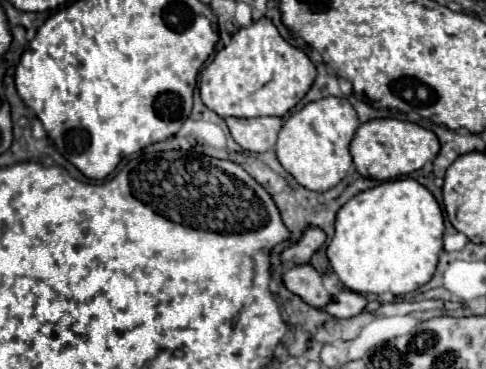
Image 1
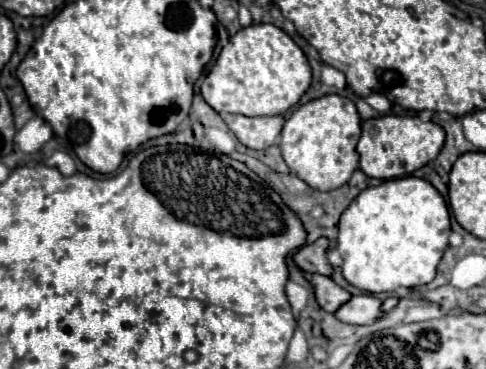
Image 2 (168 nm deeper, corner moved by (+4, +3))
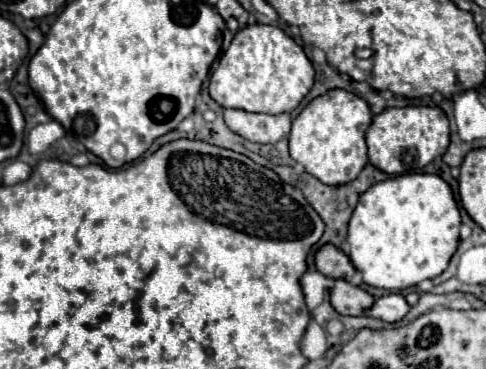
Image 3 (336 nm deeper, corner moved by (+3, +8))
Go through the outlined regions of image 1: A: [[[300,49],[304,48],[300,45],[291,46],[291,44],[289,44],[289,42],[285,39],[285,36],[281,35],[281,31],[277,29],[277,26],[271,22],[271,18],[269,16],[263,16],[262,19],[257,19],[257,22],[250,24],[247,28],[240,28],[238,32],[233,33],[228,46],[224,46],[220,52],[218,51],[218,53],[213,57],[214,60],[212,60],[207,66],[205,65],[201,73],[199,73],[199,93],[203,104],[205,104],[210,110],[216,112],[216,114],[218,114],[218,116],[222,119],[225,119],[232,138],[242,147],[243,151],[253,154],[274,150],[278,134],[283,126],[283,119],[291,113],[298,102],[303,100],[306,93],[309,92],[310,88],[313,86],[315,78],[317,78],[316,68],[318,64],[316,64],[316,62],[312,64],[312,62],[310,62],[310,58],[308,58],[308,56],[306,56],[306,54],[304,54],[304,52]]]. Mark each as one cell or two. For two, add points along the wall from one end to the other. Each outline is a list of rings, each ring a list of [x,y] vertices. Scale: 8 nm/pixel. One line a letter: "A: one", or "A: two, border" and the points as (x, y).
A: two, border (283, 118), (271, 115), (253, 117), (229, 116), (225, 119)

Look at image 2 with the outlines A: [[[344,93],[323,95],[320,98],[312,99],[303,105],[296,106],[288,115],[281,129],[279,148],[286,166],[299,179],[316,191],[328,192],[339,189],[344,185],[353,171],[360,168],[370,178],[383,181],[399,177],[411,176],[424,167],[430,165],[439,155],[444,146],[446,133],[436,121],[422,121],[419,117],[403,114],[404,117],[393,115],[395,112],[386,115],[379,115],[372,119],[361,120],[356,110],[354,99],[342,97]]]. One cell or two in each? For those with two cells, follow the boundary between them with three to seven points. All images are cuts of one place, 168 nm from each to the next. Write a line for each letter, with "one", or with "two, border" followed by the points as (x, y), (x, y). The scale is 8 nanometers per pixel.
A: two, border (361, 120), (360, 134), (355, 146), (359, 167)

